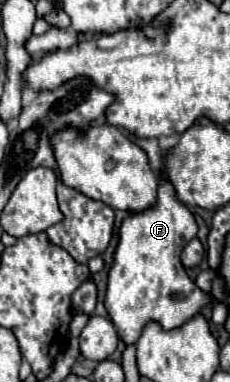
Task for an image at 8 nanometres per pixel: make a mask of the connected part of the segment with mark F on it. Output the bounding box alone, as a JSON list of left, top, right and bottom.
[104,179,212,345]

